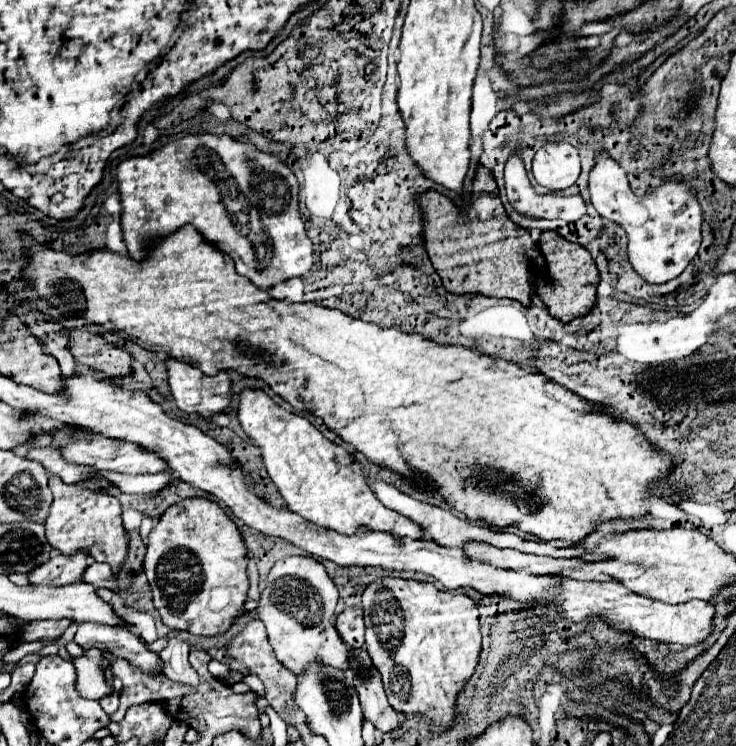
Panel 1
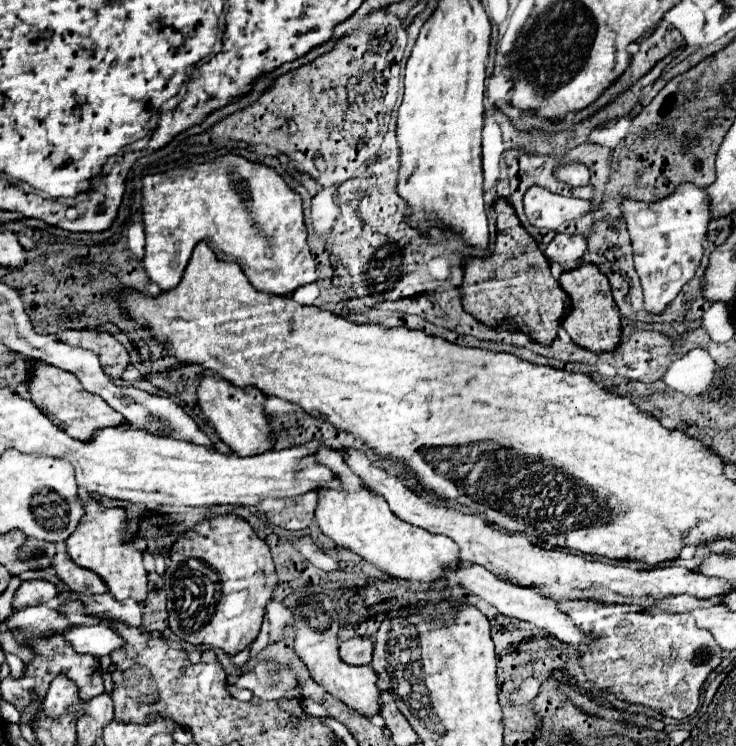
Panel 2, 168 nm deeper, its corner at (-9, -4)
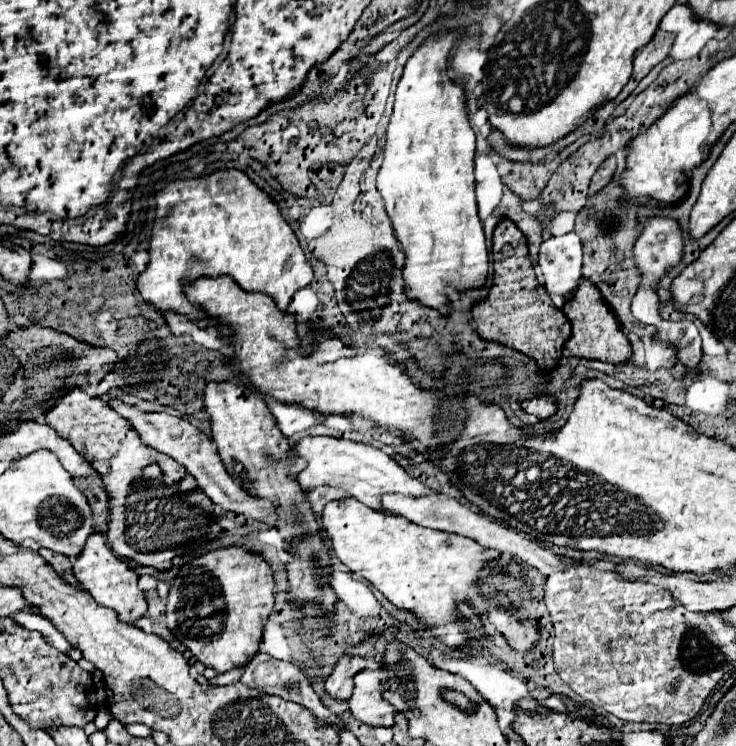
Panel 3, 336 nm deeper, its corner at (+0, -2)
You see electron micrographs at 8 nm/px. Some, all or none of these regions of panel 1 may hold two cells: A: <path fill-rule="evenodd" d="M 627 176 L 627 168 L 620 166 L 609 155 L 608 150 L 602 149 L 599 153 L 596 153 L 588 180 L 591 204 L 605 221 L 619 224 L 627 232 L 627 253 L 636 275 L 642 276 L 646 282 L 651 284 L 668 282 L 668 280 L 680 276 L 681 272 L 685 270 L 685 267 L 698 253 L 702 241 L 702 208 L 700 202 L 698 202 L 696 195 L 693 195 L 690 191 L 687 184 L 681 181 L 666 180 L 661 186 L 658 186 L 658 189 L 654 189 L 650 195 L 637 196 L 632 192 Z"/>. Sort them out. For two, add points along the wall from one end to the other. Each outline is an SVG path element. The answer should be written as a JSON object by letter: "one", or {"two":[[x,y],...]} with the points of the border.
{"A":"one"}

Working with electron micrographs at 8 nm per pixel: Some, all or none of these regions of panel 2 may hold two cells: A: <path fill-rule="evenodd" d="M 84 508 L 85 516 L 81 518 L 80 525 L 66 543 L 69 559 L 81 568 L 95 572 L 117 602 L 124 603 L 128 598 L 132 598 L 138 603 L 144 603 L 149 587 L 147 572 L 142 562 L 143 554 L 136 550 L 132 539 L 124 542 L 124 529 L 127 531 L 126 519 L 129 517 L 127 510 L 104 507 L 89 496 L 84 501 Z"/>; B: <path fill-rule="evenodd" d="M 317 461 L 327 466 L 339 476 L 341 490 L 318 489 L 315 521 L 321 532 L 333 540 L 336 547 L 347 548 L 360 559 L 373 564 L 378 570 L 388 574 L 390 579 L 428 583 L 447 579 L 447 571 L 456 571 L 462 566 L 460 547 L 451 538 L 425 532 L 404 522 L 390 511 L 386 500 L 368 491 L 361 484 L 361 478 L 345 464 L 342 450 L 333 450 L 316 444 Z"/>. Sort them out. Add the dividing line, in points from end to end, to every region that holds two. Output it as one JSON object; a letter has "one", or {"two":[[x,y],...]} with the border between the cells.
{"A":"one","B":"one"}

